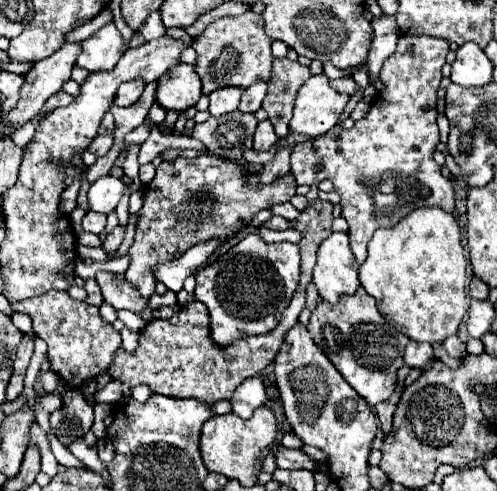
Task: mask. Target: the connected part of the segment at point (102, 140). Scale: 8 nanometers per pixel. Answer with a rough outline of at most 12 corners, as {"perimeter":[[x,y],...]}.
{"perimeter":[[98,135],[88,151],[104,157],[112,147],[112,135]]}

